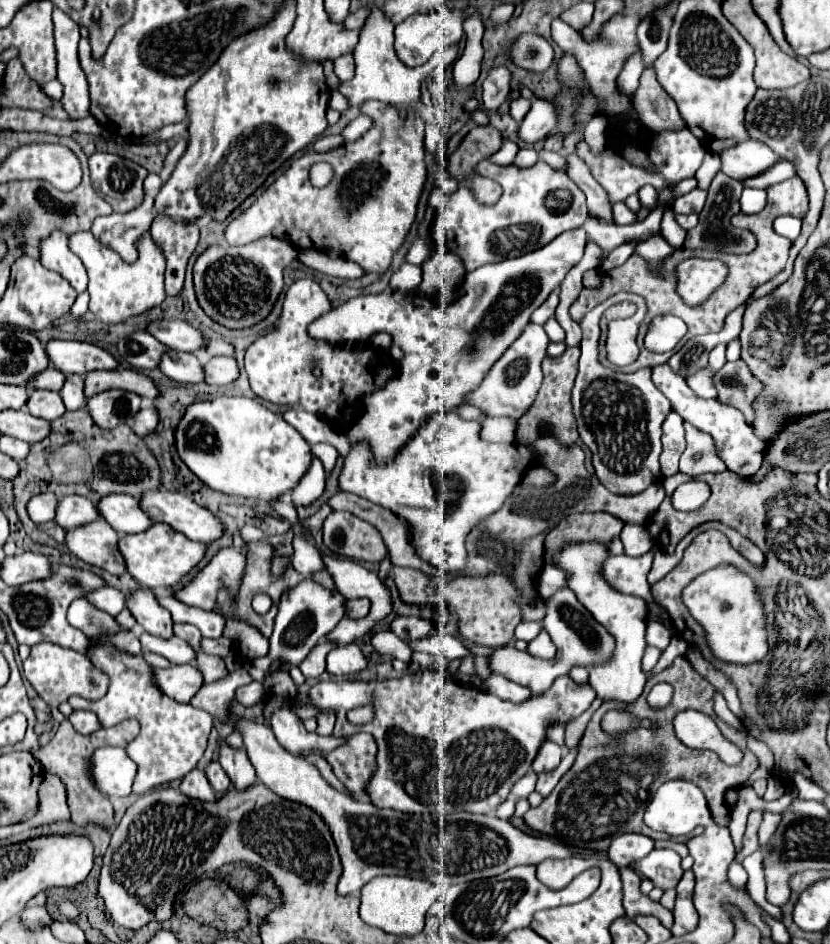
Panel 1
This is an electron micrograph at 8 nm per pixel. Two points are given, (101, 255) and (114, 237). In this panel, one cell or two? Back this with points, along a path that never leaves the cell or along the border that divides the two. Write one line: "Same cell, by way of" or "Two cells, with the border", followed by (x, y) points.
Two cells, with the border (91, 231), (101, 244), (118, 252), (121, 258), (128, 263), (135, 262), (136, 257), (138, 257), (135, 246), (136, 241), (145, 232), (150, 231)

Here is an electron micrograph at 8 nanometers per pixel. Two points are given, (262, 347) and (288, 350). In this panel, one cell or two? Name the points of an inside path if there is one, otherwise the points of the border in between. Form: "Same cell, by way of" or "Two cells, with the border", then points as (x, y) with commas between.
Same cell, by way of (275, 353)

